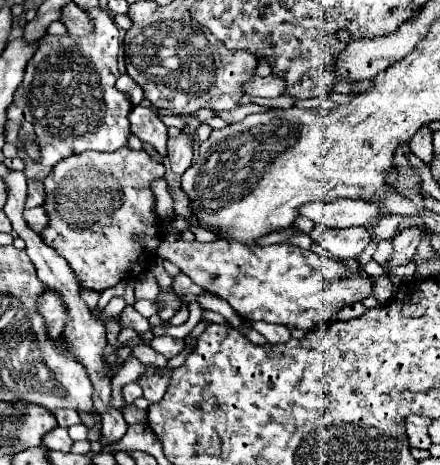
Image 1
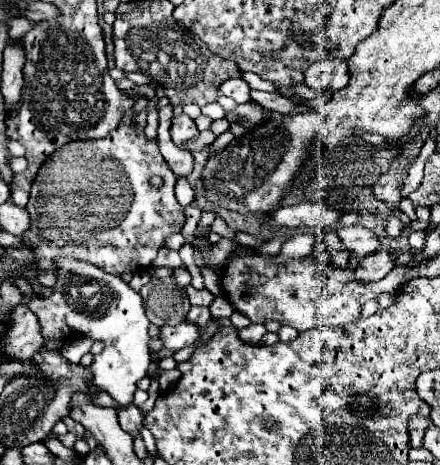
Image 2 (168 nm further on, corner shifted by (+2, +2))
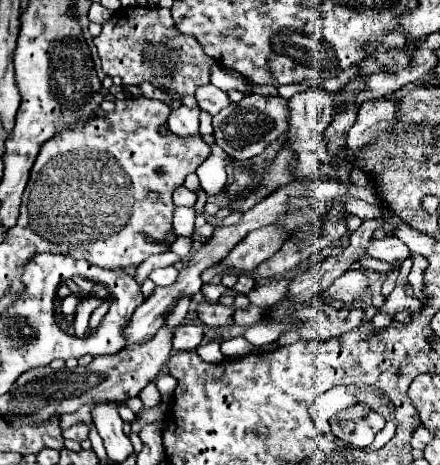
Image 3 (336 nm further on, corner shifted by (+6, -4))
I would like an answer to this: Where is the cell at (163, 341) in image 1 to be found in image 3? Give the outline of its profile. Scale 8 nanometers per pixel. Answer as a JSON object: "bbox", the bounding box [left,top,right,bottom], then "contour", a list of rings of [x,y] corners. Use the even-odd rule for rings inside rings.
{"bbox":[174,323,204,351],"contour":[[[194,323],[180,325],[174,331],[174,349],[176,351],[196,349],[196,347],[200,347],[202,339],[204,339],[204,333],[202,333],[202,327],[200,325],[194,325]]]}

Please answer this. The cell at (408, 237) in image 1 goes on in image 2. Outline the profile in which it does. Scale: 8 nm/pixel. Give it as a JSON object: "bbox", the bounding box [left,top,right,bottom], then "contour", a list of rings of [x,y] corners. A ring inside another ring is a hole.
{"bbox":[354,251,394,283],"contour":[[[378,251],[372,253],[370,257],[364,257],[358,267],[354,269],[354,279],[362,281],[362,283],[370,283],[370,281],[380,281],[382,277],[386,277],[386,273],[390,273],[394,267],[394,255],[390,251]]]}

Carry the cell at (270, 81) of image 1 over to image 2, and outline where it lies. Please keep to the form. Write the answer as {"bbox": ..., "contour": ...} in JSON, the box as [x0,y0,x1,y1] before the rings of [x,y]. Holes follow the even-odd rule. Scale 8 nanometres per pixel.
{"bbox":[218,79,250,103],"contour":[[[228,79],[218,87],[220,95],[226,95],[230,99],[234,99],[236,103],[246,103],[250,101],[250,87],[246,85],[244,79]]]}

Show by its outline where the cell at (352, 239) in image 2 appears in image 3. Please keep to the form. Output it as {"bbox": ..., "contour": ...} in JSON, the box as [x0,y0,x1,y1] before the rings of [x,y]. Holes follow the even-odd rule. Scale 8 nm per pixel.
{"bbox":[366,235,410,263],"contour":[[[392,235],[392,237],[384,237],[384,239],[372,239],[366,247],[366,255],[386,261],[386,263],[394,263],[398,259],[404,261],[410,255],[410,251],[404,241],[400,241],[398,237]]]}

